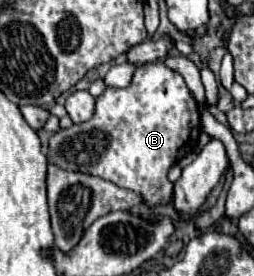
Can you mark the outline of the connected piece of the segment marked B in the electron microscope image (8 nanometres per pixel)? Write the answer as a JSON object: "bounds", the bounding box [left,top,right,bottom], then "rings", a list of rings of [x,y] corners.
{"bounds":[48,62,200,208],"rings":[[[150,62],[150,64],[142,64],[142,66],[136,68],[136,74],[134,74],[132,84],[130,84],[128,88],[106,88],[104,94],[96,98],[96,112],[94,112],[94,116],[92,116],[88,122],[74,124],[74,126],[70,126],[70,128],[60,130],[58,134],[54,134],[54,136],[50,138],[50,154],[48,154],[48,160],[50,160],[52,164],[64,168],[64,170],[86,172],[86,174],[92,174],[92,176],[110,180],[110,182],[114,182],[114,184],[120,186],[120,188],[128,188],[128,190],[140,194],[140,196],[144,198],[144,204],[146,204],[148,208],[154,208],[154,206],[158,206],[158,204],[168,206],[168,204],[172,204],[172,184],[170,184],[170,180],[168,180],[166,174],[168,174],[170,166],[174,166],[180,158],[184,158],[186,154],[194,152],[196,142],[198,142],[198,136],[200,136],[200,114],[198,114],[198,104],[196,104],[194,96],[190,94],[190,90],[188,90],[184,78],[182,78],[180,74],[172,72],[170,68],[166,68],[164,62]]]}

